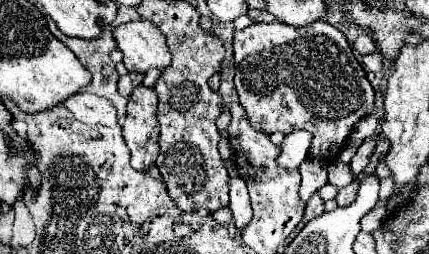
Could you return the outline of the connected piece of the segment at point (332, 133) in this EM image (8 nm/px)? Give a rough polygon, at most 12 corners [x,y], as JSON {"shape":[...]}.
{"shape":[[322,19],[234,31],[250,125],[314,135],[326,161],[374,107]]}

